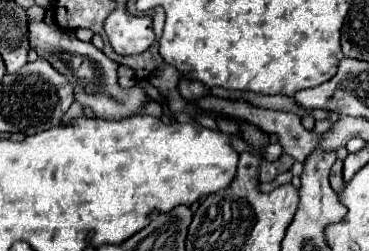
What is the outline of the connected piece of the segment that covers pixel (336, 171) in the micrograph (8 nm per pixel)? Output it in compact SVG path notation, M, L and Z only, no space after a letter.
M338 159L332 167L332 173L330 173L330 185L336 193L340 193L344 189L344 181L342 181L342 161Z

